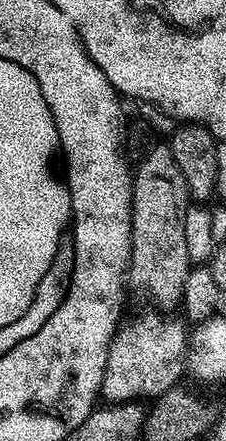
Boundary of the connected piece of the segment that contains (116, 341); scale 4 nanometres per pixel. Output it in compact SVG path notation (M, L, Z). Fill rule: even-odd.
M170 318L139 319L136 323L124 322L111 339L109 353L107 354L107 372L103 374L101 395L108 404L134 403L136 401L154 401L159 396L176 386L179 377L185 373L185 360L187 357L188 332L183 331L179 323L170 323Z

